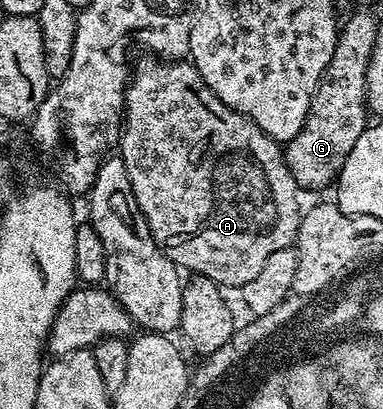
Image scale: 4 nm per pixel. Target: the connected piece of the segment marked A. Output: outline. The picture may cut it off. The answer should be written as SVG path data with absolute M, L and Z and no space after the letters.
M143 54L143 57L135 64L135 73L129 76L129 83L123 93L125 111L123 114L123 131L119 134L117 154L125 162L129 182L133 186L133 194L137 198L137 206L141 206L141 214L145 214L145 222L149 226L151 236L155 244L169 257L174 264L188 273L207 276L214 284L218 284L227 290L234 290L245 282L249 282L265 266L266 260L277 250L285 250L294 245L299 233L299 221L301 219L301 207L299 208L299 196L301 189L293 178L293 174L287 165L287 158L280 141L274 140L269 134L265 134L253 123L248 116L234 112L201 78L201 74L190 62L168 62L162 58L156 58L151 54Z

